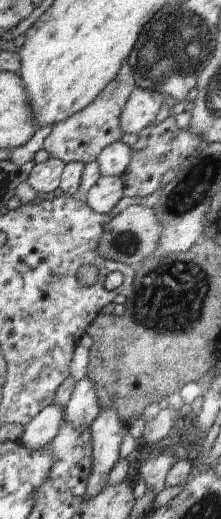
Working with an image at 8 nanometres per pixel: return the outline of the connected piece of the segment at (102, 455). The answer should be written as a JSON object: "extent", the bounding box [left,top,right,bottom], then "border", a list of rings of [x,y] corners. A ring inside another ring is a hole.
{"extent":[84,408,127,501],"border":[[[101,408],[90,426],[92,438],[92,469],[86,483],[84,501],[96,497],[107,486],[108,476],[120,457],[120,444],[127,432],[115,408]]]}

